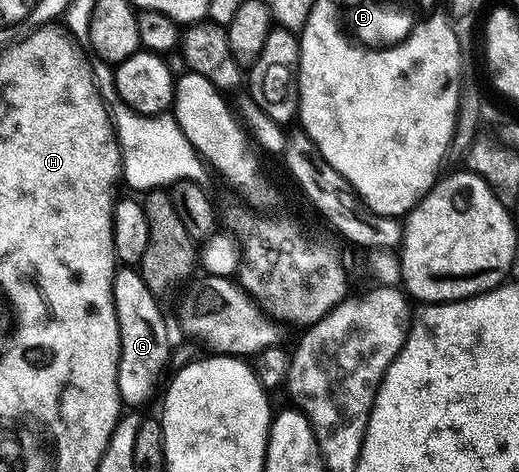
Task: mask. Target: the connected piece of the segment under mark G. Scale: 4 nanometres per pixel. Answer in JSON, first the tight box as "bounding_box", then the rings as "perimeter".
{"bounding_box":[114,266,170,408],"perimeter":[[[122,266],[114,273],[114,309],[120,330],[120,362],[118,363],[118,389],[123,405],[138,408],[154,396],[163,383],[162,371],[170,360],[170,336],[166,333],[166,320],[162,317],[159,297],[144,282],[141,271],[134,266]]]}

